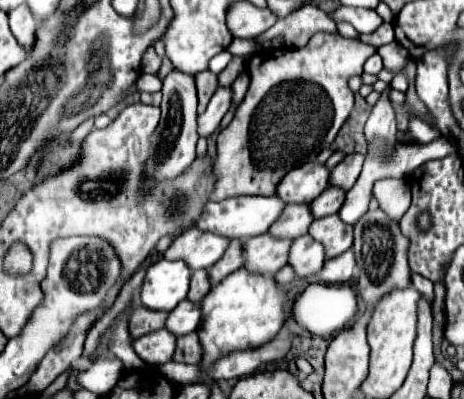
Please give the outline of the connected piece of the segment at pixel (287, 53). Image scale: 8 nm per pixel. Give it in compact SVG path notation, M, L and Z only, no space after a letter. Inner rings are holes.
M317 32L303 48L279 48L279 52L261 50L253 54L249 62L251 86L247 90L245 102L239 104L235 118L227 128L221 130L217 138L217 184L211 200L217 202L233 196L273 196L277 184L289 170L299 166L303 158L309 162L319 154L319 150L329 148L349 112L353 110L353 92L349 90L347 80L353 74L361 74L365 60L375 52L377 50L373 46L367 46L361 40L343 38L339 32Z

